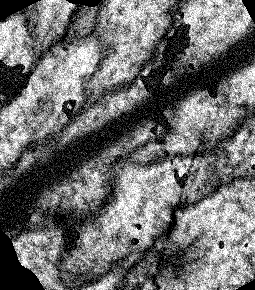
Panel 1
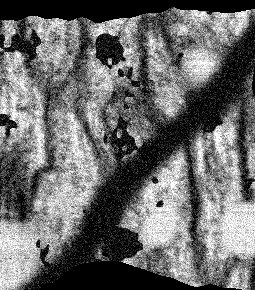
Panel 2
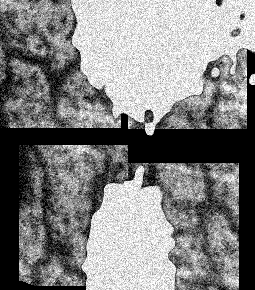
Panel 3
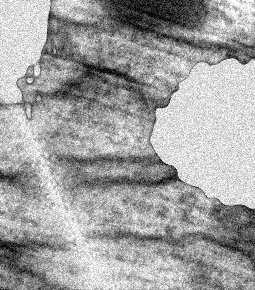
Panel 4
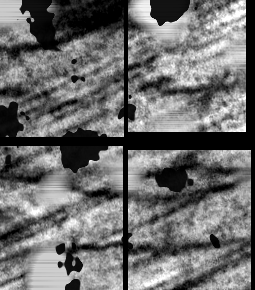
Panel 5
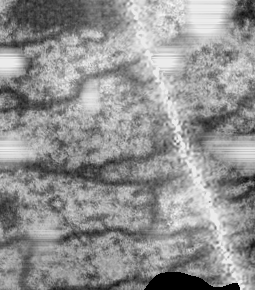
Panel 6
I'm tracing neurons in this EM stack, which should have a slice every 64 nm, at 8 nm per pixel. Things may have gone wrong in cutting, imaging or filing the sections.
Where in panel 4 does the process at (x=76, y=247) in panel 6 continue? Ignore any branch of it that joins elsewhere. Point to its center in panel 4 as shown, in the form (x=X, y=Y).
(x=147, y=267)

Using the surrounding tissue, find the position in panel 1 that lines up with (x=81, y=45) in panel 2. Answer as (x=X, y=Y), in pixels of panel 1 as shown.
(x=248, y=116)

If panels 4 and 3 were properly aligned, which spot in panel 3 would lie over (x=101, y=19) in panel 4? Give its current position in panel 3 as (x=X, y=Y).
(x=4, y=99)

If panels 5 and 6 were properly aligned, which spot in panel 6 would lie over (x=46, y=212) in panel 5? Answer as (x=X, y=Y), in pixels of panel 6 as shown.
(x=46, y=198)

